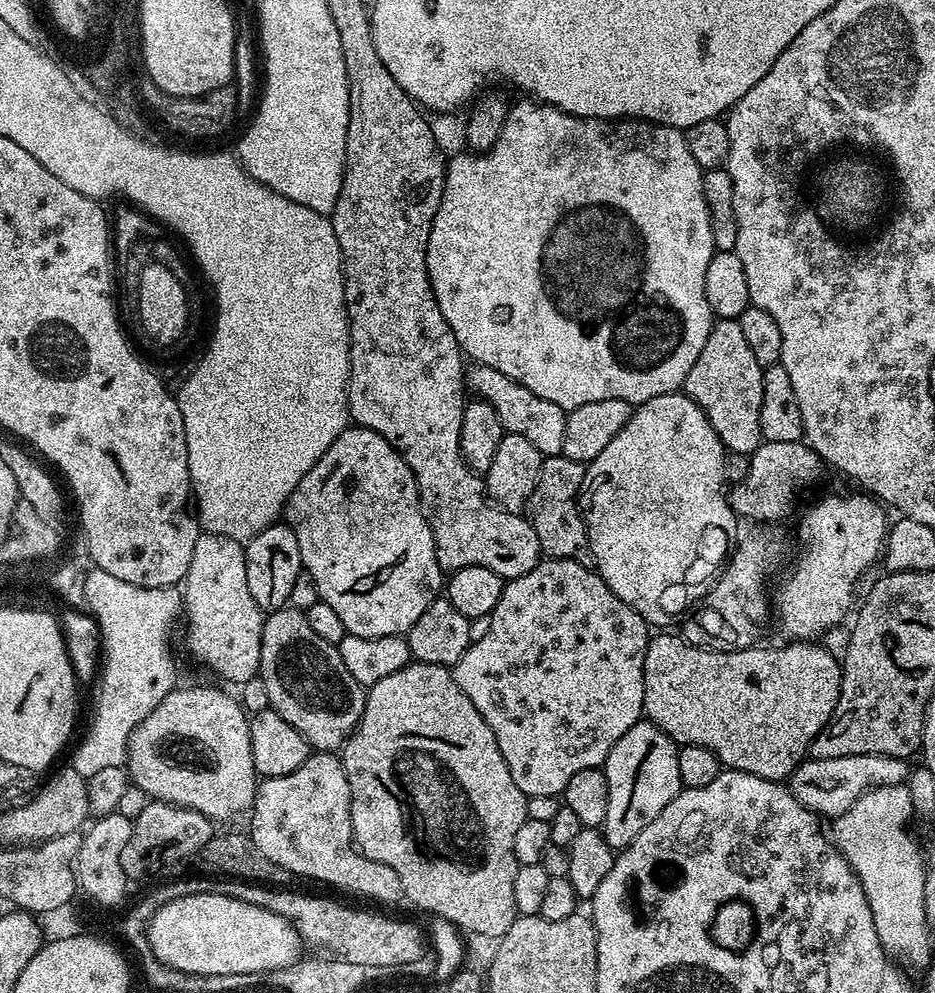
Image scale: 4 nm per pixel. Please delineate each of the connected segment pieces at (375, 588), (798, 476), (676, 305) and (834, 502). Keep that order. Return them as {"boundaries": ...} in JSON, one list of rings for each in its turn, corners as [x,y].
{"boundaries":[[[[349,426],[344,429],[342,434],[338,434],[338,438],[334,438],[330,450],[326,450],[326,454],[322,454],[322,458],[318,458],[318,462],[312,467],[310,474],[306,474],[306,478],[302,478],[302,482],[298,482],[298,486],[290,494],[283,519],[288,527],[294,530],[294,538],[298,538],[298,550],[303,571],[308,572],[310,578],[314,578],[314,586],[318,586],[321,600],[324,600],[326,606],[331,606],[337,612],[338,619],[342,621],[347,635],[362,638],[404,636],[410,630],[410,626],[414,626],[414,622],[418,622],[418,618],[422,618],[422,610],[426,610],[426,606],[433,604],[441,595],[442,569],[436,557],[434,534],[430,530],[428,520],[424,517],[424,510],[420,506],[420,491],[416,485],[416,475],[412,473],[410,466],[406,466],[406,462],[397,454],[394,446],[390,446],[390,442],[386,442],[386,438],[382,438],[382,434],[378,434],[374,430]]],[[[802,440],[796,442],[761,441],[759,447],[747,459],[744,488],[731,489],[729,504],[741,519],[776,520],[782,514],[782,500],[790,497],[798,488],[816,483],[826,472],[826,465],[814,449]]],[[[524,98],[521,104],[513,103],[508,110],[508,117],[502,126],[500,137],[488,152],[483,154],[465,154],[447,161],[444,170],[444,193],[442,202],[438,206],[438,214],[434,214],[434,222],[430,230],[430,238],[426,246],[426,266],[428,267],[428,281],[434,290],[434,298],[442,310],[442,318],[454,330],[454,338],[458,342],[461,353],[469,361],[485,364],[494,370],[502,370],[506,378],[514,378],[530,394],[538,394],[538,398],[546,398],[546,402],[554,402],[554,406],[571,410],[578,406],[586,406],[586,402],[602,402],[606,398],[618,398],[630,405],[645,404],[650,398],[658,398],[667,392],[683,389],[686,374],[690,374],[690,366],[694,366],[698,354],[702,354],[702,346],[706,346],[706,338],[710,338],[710,330],[714,317],[710,310],[710,302],[706,302],[706,266],[710,266],[710,258],[714,255],[712,235],[710,234],[710,210],[706,206],[706,198],[702,194],[702,178],[704,172],[694,162],[690,155],[690,146],[686,146],[684,132],[678,128],[671,128],[665,124],[649,124],[647,120],[635,118],[621,118],[618,120],[599,120],[589,116],[575,116],[573,112],[564,112],[553,104],[541,104]]],[[[855,490],[849,496],[824,496],[821,498],[817,504],[812,504],[804,512],[804,517],[800,520],[800,544],[804,549],[800,552],[800,557],[796,560],[796,565],[792,568],[792,573],[784,580],[784,585],[780,589],[775,589],[774,592],[774,616],[780,619],[780,628],[785,632],[787,639],[792,642],[812,642],[823,632],[828,632],[831,630],[835,624],[840,624],[844,620],[844,615],[848,611],[851,613],[853,611],[854,605],[857,603],[856,600],[856,579],[871,566],[875,560],[879,561],[881,559],[882,553],[884,551],[884,545],[888,538],[888,530],[890,527],[890,519],[888,520],[889,513],[886,511],[885,505],[881,501],[877,500],[875,496],[871,494],[865,494],[863,491]]]]}

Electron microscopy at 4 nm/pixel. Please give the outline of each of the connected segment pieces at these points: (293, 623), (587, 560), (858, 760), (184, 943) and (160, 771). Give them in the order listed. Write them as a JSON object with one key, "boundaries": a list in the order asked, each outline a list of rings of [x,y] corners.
{"boundaries":[[[[291,606],[265,615],[261,638],[258,677],[265,683],[268,707],[282,714],[306,738],[309,749],[318,752],[343,749],[362,718],[366,688],[346,670],[339,647],[314,634],[304,613]]],[[[545,456],[538,474],[536,489],[530,501],[530,519],[534,534],[538,534],[540,551],[554,560],[576,560],[582,566],[592,568],[592,551],[588,548],[588,527],[584,524],[581,496],[584,487],[585,465],[574,458]]],[[[854,754],[842,758],[822,758],[814,760],[805,758],[796,767],[786,781],[786,787],[792,797],[802,806],[806,806],[817,817],[835,818],[841,816],[856,799],[871,788],[883,784],[902,784],[907,781],[910,764],[899,756],[879,756],[870,754]]],[[[213,892],[190,894],[186,898],[171,900],[148,921],[148,938],[153,954],[168,968],[192,975],[231,976],[247,972],[270,973],[289,968],[301,959],[302,941],[292,923],[262,906],[242,902],[233,896]]],[[[173,688],[151,714],[134,730],[128,740],[127,770],[131,783],[152,800],[161,800],[179,808],[198,810],[214,822],[240,816],[256,800],[258,777],[254,754],[250,754],[249,717],[235,695],[227,696],[216,688]]]]}

